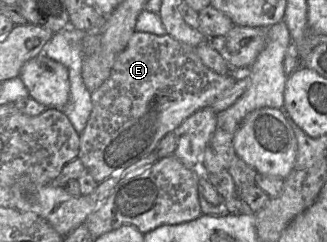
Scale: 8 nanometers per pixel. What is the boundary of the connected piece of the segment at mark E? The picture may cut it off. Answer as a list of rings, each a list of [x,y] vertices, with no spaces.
[[[136,32],[126,48],[117,55],[109,78],[91,93],[92,112],[80,134],[79,158],[87,172],[99,184],[152,153],[161,139],[174,132],[184,120],[210,104],[236,79],[229,73],[219,75],[206,67],[196,53],[196,47],[180,42],[168,34],[163,36]]]

